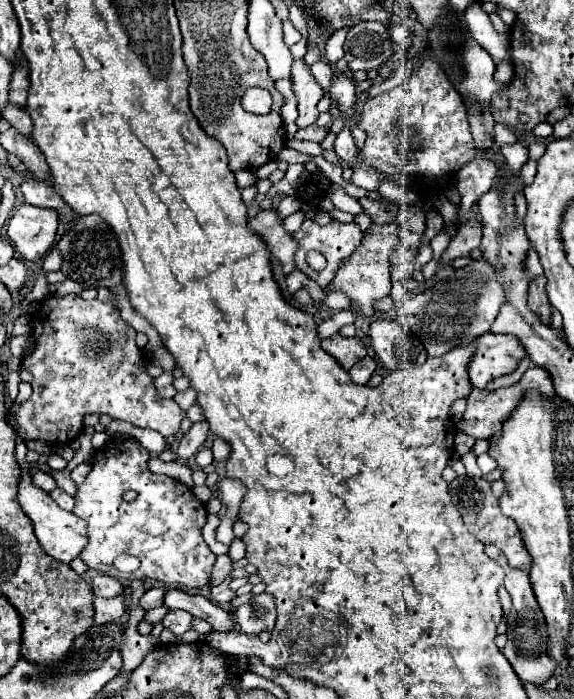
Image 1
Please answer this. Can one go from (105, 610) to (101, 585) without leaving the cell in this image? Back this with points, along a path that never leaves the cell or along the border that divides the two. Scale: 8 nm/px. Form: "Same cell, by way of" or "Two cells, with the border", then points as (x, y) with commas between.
Two cells, with the border (95, 597), (102, 597), (105, 599), (123, 597)

